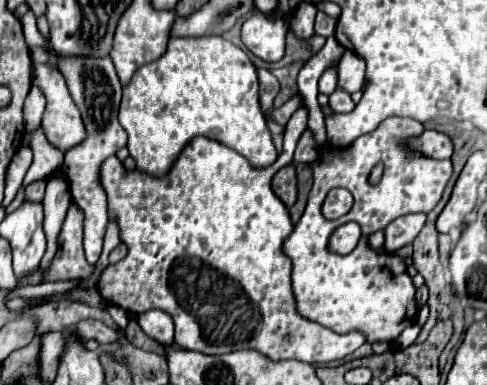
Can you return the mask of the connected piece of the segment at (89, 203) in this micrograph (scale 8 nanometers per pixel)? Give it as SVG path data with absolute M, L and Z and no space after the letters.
M57 57L57 69L63 73L69 93L79 107L83 115L83 123L87 129L87 139L73 147L69 153L65 153L65 173L71 181L71 197L79 205L79 209L85 215L83 221L83 247L85 247L85 257L89 265L95 265L101 247L103 247L103 235L107 227L107 203L105 203L105 191L101 191L101 183L97 179L99 165L105 161L105 157L117 153L121 147L127 145L127 133L117 121L117 111L119 111L119 101L121 101L121 83L115 73L115 67L111 63L111 57Z

